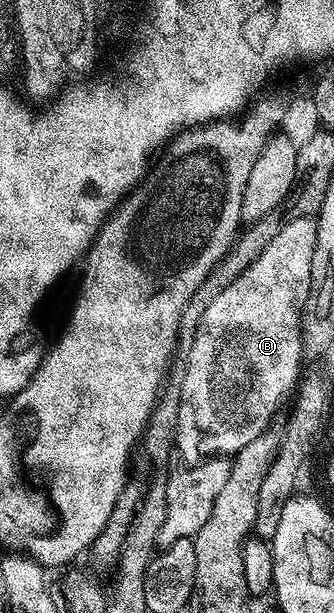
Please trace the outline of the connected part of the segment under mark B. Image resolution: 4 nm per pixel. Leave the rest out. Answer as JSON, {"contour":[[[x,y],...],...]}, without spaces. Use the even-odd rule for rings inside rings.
{"contour":[[[308,215],[306,217],[290,218],[281,227],[281,231],[277,231],[273,243],[269,243],[269,247],[265,247],[265,251],[261,251],[258,259],[236,281],[229,283],[229,287],[225,287],[225,291],[221,291],[221,295],[217,295],[217,299],[213,299],[213,303],[209,303],[209,311],[205,311],[205,315],[197,327],[197,335],[193,339],[193,347],[185,354],[187,366],[183,369],[183,385],[180,384],[178,386],[179,410],[177,411],[177,427],[175,428],[176,434],[179,435],[183,435],[183,432],[190,425],[195,429],[203,428],[203,437],[211,444],[205,451],[207,457],[230,458],[232,454],[239,453],[241,447],[249,447],[249,443],[253,443],[253,439],[257,439],[257,435],[261,435],[261,431],[265,431],[267,426],[272,424],[272,421],[276,418],[274,415],[279,409],[279,404],[287,396],[287,400],[292,396],[293,390],[301,377],[299,367],[303,361],[305,362],[301,315],[305,307],[305,299],[309,295],[309,279],[313,271],[313,249],[315,247],[317,247],[317,223],[315,222],[315,217]]]}

